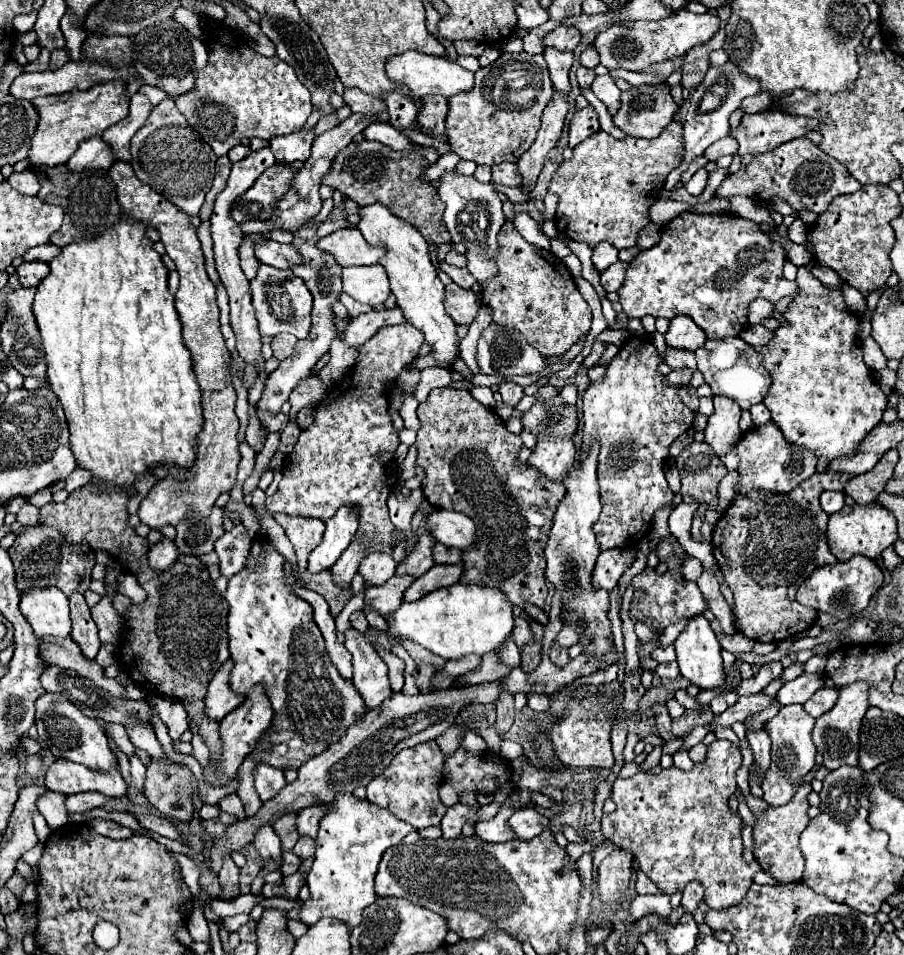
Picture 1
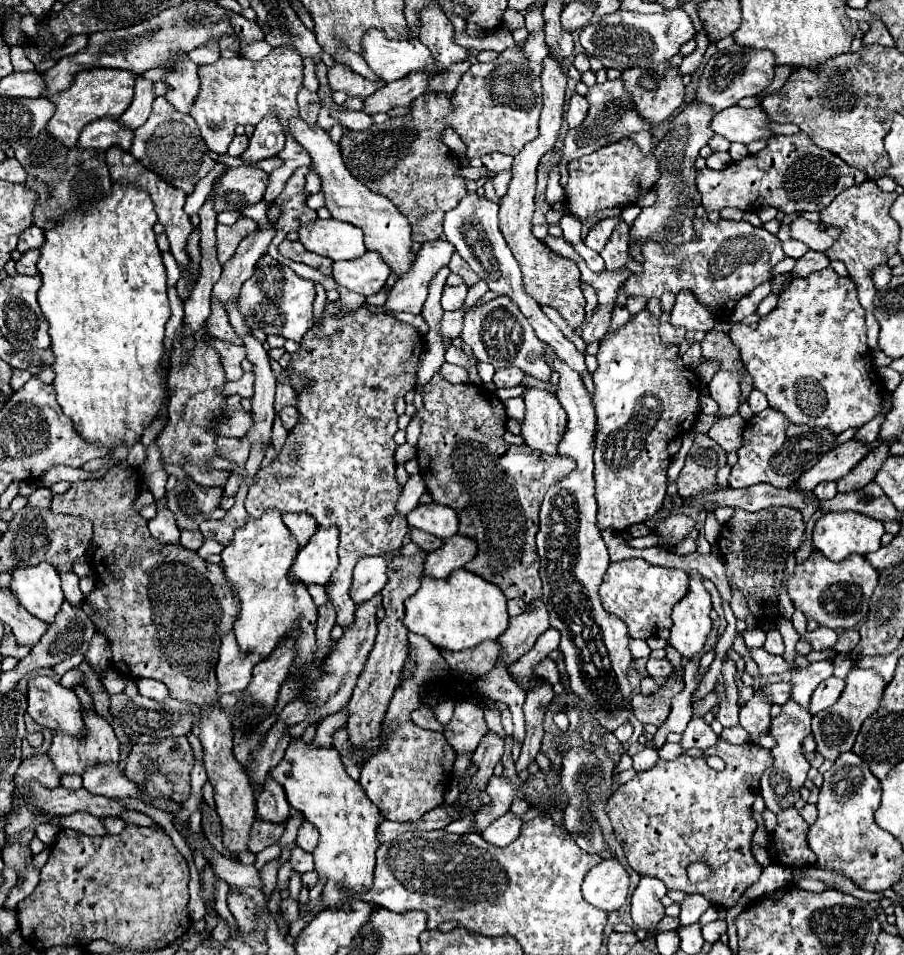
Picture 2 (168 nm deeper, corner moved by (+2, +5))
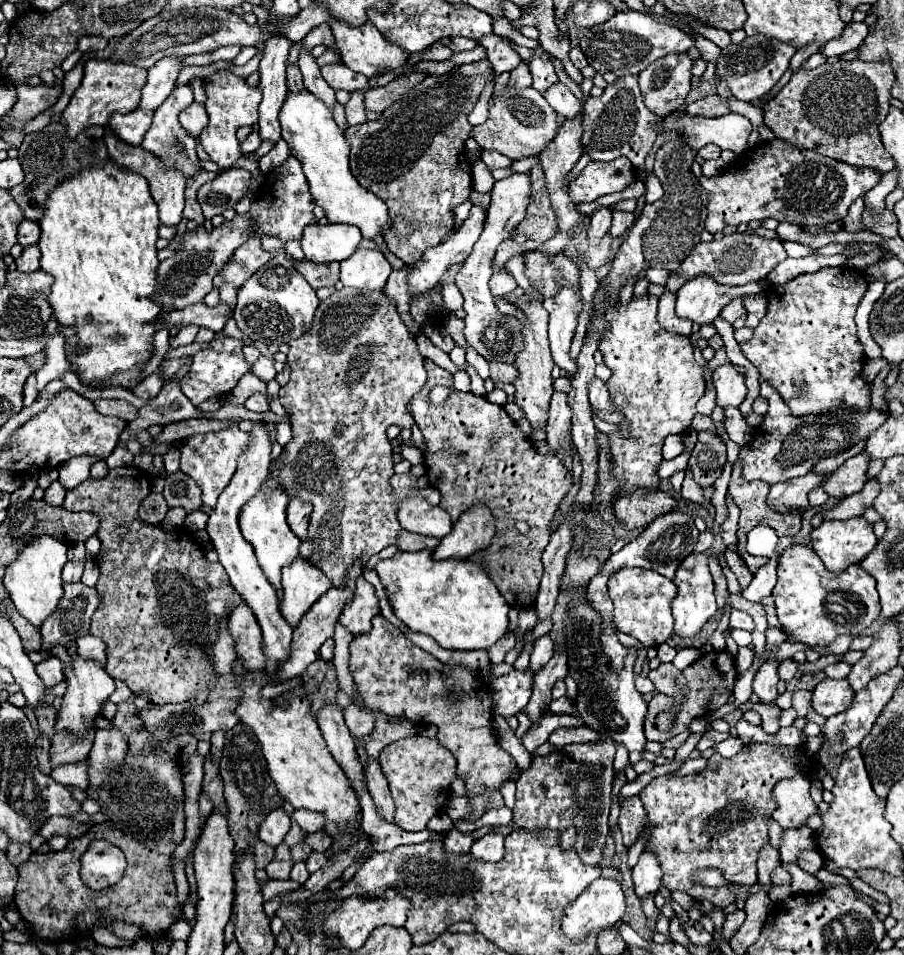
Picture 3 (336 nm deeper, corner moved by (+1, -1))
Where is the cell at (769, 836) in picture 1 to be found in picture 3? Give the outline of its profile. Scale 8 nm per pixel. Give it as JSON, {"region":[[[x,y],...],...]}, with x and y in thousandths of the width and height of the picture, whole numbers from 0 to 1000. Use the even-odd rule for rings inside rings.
{"region":[[[889,889],[883,897],[883,908],[892,914],[903,914],[905,910],[912,908],[912,897],[907,895],[905,889]]]}

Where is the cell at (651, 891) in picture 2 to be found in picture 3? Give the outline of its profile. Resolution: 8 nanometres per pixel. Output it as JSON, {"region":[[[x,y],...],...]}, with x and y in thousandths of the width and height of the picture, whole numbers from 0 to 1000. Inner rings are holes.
{"region":[[[710,893],[704,908],[699,910],[699,920],[701,920],[701,931],[708,941],[715,939],[726,939],[730,935],[732,927],[732,912],[728,906],[728,899],[723,893]]]}

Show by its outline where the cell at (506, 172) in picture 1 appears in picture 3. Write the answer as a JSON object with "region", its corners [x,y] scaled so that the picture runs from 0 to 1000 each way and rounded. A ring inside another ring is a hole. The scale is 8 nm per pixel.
{"region":[[[533,158],[531,164],[533,164],[533,169],[538,171],[538,175],[542,179],[546,179],[546,177],[560,177],[560,175],[566,173],[566,169],[562,164],[558,164],[558,162],[549,160],[549,158]]]}

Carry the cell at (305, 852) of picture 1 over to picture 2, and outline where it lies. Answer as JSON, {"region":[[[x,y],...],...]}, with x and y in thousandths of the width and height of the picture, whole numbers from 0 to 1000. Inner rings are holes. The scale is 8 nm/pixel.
{"region":[[[324,887],[322,891],[322,906],[324,906],[324,912],[329,914],[340,914],[340,912],[346,912],[346,895],[335,891],[333,887]]]}

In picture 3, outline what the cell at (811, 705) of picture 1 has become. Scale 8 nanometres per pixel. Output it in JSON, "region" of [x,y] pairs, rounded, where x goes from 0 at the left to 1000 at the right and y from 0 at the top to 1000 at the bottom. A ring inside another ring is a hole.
{"region":[[[909,711],[898,724],[898,740],[909,751],[920,751],[936,745],[942,736],[945,721],[936,711]]]}

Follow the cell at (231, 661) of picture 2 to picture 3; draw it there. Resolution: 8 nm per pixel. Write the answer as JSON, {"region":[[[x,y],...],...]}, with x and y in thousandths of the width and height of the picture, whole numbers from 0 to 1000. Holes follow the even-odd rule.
{"region":[[[268,631],[252,646],[252,661],[259,667],[261,688],[272,703],[292,703],[294,686],[290,680],[290,659],[272,631]]]}

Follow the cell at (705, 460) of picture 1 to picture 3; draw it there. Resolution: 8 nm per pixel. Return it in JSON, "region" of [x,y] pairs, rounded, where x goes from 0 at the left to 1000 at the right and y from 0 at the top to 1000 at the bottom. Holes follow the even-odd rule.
{"region":[[[774,451],[772,464],[763,479],[763,491],[765,491],[768,504],[777,512],[788,510],[788,506],[796,499],[801,485],[803,485],[801,462],[785,451]]]}

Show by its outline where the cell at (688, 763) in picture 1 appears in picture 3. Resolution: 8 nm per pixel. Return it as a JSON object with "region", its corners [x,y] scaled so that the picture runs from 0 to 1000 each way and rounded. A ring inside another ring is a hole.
{"region":[[[808,772],[808,774],[803,774],[803,776],[796,776],[796,778],[792,778],[788,784],[794,788],[794,791],[799,791],[799,793],[812,793],[819,784],[821,784],[821,776],[816,774],[816,772]]]}

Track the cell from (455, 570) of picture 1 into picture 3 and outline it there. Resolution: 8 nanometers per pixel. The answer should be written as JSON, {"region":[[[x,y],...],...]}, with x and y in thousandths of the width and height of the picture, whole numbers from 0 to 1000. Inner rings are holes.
{"region":[[[529,529],[520,537],[513,537],[507,550],[500,552],[500,558],[493,560],[485,575],[480,577],[480,587],[491,585],[518,585],[527,577],[533,577],[542,571],[546,562],[546,543],[538,529]]]}

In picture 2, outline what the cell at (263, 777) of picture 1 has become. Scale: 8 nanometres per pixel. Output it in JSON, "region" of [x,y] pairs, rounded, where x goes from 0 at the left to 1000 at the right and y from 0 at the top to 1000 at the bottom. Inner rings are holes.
{"region":[[[295,816],[291,828],[284,832],[284,858],[295,862],[315,862],[320,855],[320,841],[313,824],[304,816]]]}

